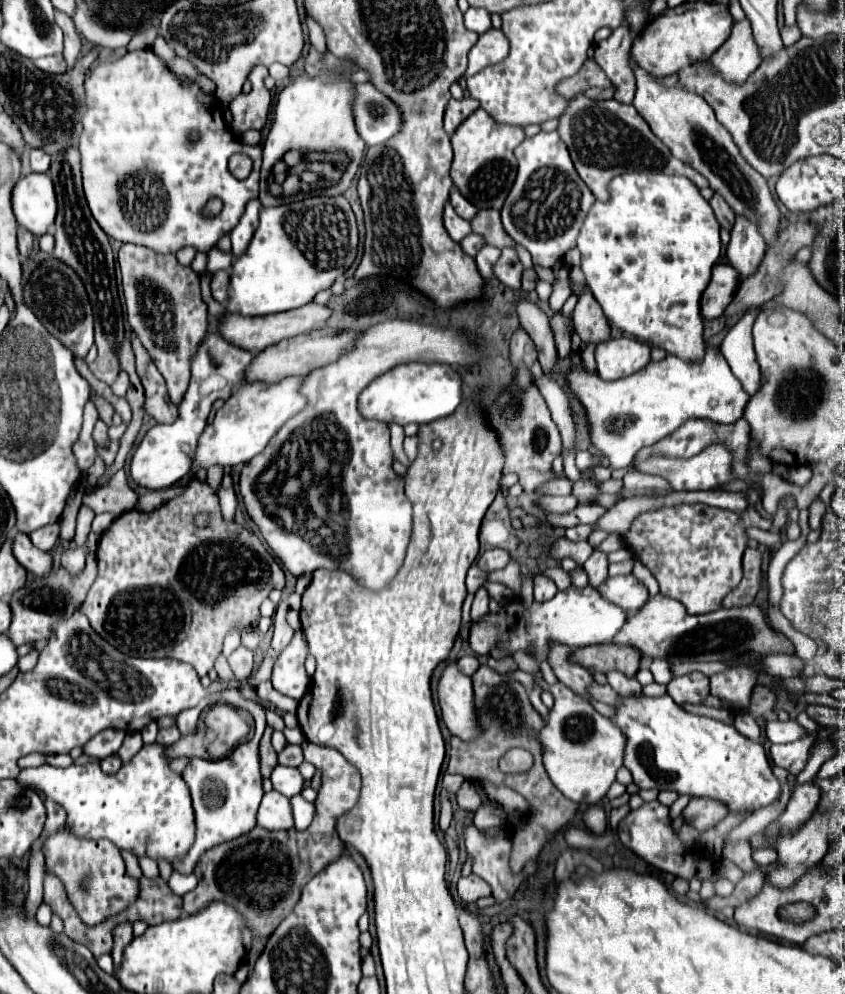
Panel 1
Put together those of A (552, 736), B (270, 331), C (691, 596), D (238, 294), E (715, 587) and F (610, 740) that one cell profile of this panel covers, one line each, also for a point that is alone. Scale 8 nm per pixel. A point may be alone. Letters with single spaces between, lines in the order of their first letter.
A F
B
C E
D

